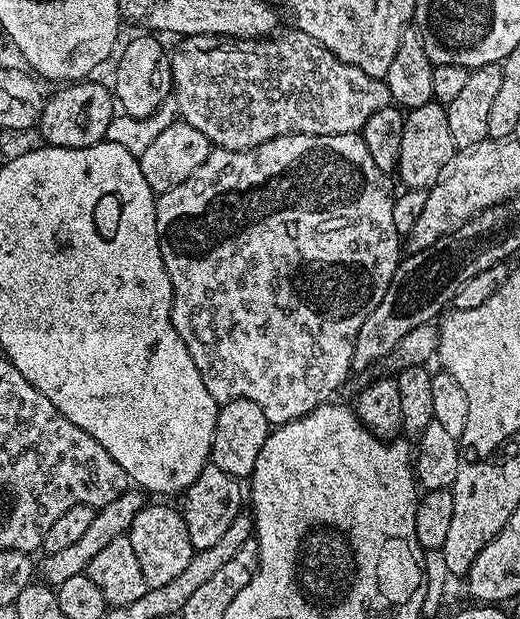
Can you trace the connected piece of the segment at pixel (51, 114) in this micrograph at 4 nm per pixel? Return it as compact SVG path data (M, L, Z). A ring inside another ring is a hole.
M92 81L72 82L60 86L46 96L39 114L37 131L43 134L42 142L52 147L92 147L104 142L110 121L117 114L117 103L110 86L102 87Z

